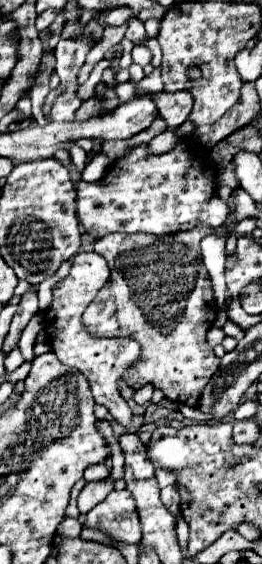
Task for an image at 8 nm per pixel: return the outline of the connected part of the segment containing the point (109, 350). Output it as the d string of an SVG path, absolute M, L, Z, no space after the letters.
M95 252L77 254L71 260L71 272L53 290L53 304L45 312L45 332L49 336L49 342L51 342L55 356L63 364L79 370L87 378L95 402L103 404L109 410L109 414L121 426L129 428L133 424L133 412L127 406L127 402L123 400L123 396L119 394L117 380L139 358L141 346L131 338L99 338L99 336L93 336L93 334L87 332L87 328L81 322L85 308L97 296L97 292L107 284L109 274L111 274L111 270L109 270L103 256L99 256Z

